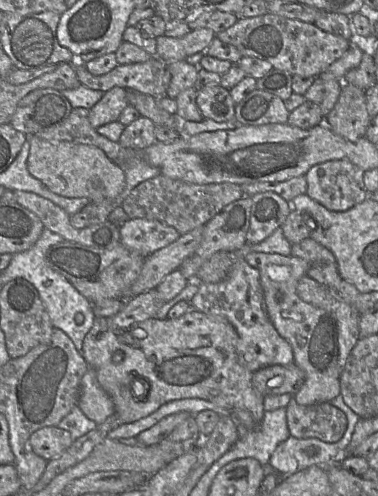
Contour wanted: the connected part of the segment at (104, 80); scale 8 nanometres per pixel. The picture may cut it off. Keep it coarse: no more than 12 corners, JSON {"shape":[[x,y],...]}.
{"shape":[[152,56],[118,64],[95,76],[72,58],[77,77],[93,90],[113,87],[161,98],[171,81],[168,64]]}

